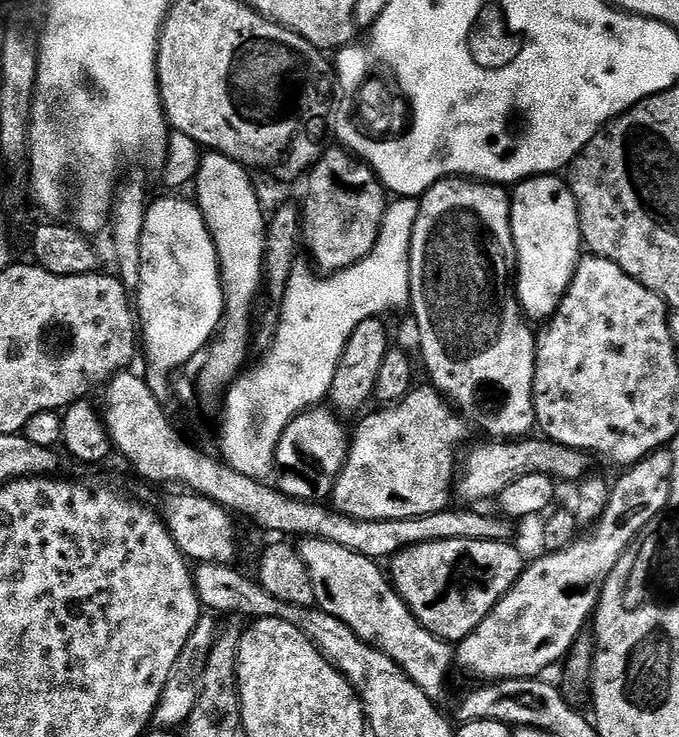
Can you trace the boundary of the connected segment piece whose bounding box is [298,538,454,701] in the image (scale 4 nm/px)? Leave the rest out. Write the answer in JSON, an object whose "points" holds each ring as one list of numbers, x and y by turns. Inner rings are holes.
{"points":[[301,539,298,551,312,579,315,607,346,622,362,642,389,656,429,698,439,701,448,671,454,668,453,645,430,634,416,621,385,569,383,572,377,561,329,540]]}

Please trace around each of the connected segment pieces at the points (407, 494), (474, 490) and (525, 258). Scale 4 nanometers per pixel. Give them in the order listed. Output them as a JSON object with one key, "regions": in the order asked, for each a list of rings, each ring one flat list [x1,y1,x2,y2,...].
{"regions":[[[431,386,413,387,408,395,397,400,396,403,387,405,384,412,372,412,356,428,356,436,351,437,348,450,348,461,344,463,344,469,340,471,340,476,336,480,336,485,332,488,330,504,335,511,342,516,353,516,355,520,405,520,406,518,418,518,419,516,429,516,435,512,443,512,449,507,452,500,452,490,454,494,454,478,452,482,452,447,460,440,460,431,464,424,455,416,453,405,437,389]],[[520,438,515,442,492,442,485,448,476,448,468,456,468,462,464,470,464,478,459,479,458,490,468,500,488,500,499,497,510,482,514,482,523,476,530,474,542,474,550,476,557,481,576,480,580,482,585,479,584,460,585,453,579,452,577,448,567,448,547,438,532,440,533,438]],[[556,174,521,180,511,189,510,199,518,267,516,296,529,321,544,322,558,310,582,259,578,206,567,179]]]}

